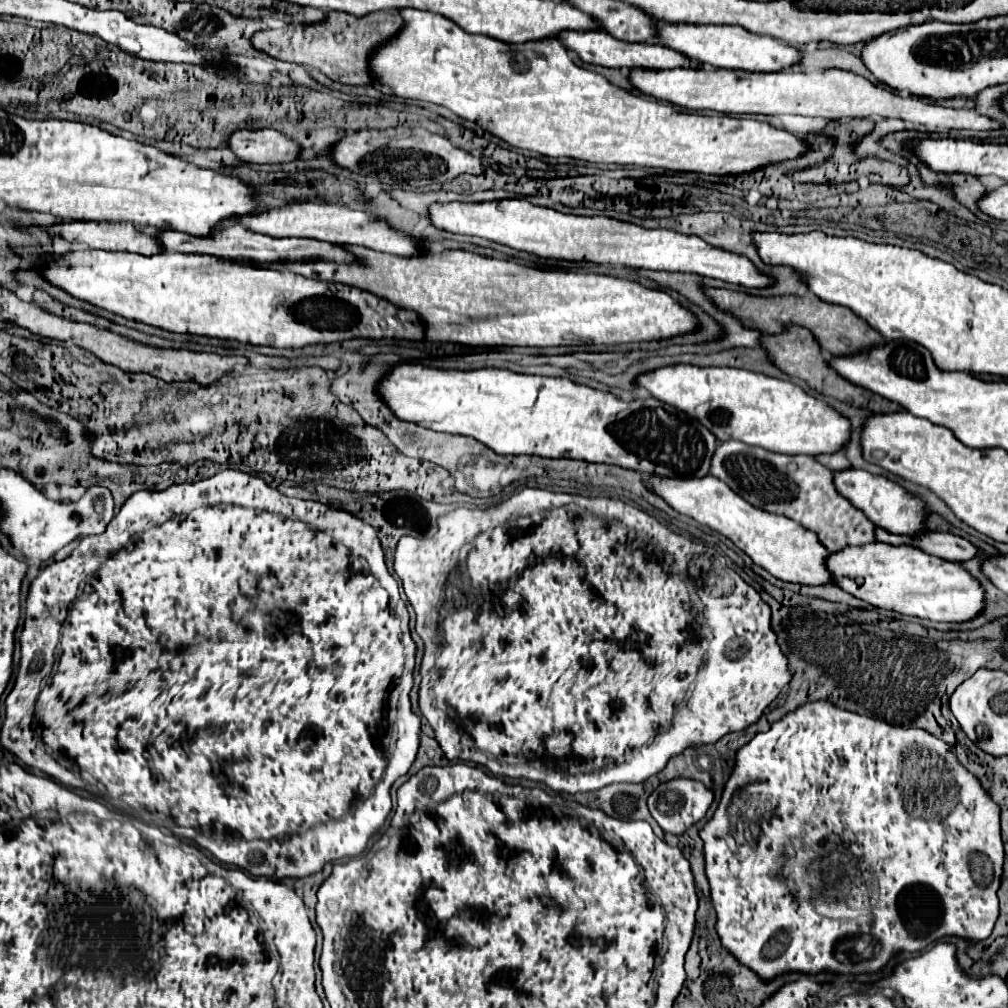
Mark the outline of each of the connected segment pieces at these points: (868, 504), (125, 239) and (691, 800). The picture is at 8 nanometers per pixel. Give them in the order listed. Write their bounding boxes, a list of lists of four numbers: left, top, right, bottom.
[[833,469,927,535],[43,221,161,253],[647,777,715,835]]

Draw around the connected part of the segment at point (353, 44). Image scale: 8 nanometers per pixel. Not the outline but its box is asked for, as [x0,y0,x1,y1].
[251,11,401,85]

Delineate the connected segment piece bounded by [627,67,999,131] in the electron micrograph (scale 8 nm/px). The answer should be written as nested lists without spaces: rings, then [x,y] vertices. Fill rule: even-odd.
[[[633,67],[627,75],[629,83],[651,97],[669,101],[683,109],[711,109],[719,113],[763,113],[763,115],[807,115],[825,119],[851,117],[899,117],[905,121],[929,125],[933,129],[975,129],[987,131],[999,125],[971,109],[947,109],[941,105],[927,105],[917,97],[901,97],[887,91],[869,79],[843,69],[825,71],[775,71],[757,73],[743,69],[713,69],[713,67],[675,67],[675,69],[643,69]]]

